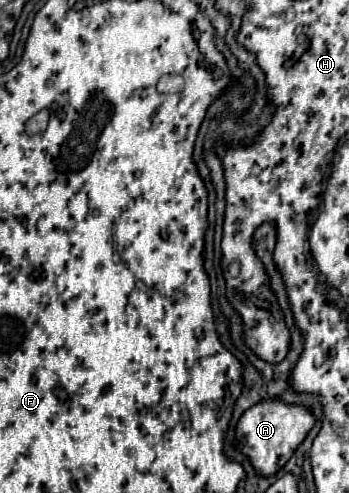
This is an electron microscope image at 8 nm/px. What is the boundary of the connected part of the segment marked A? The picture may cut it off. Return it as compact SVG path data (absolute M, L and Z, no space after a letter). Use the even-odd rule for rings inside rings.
M261 400L251 406L235 426L235 446L245 454L259 476L273 476L293 456L295 448L305 440L315 424L315 416L303 406L289 406L279 400Z

